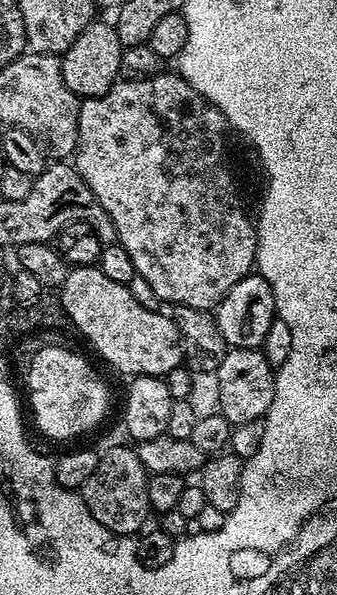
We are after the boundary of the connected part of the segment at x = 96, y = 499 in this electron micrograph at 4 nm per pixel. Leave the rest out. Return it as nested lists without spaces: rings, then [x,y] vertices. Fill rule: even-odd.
[[[114,445],[99,456],[96,471],[92,471],[92,475],[88,475],[82,484],[80,496],[86,510],[92,519],[96,519],[96,523],[100,523],[100,527],[115,535],[134,535],[147,524],[146,513],[151,512],[147,480],[148,474],[144,463],[140,463],[137,450],[132,447],[129,449],[126,445]]]

